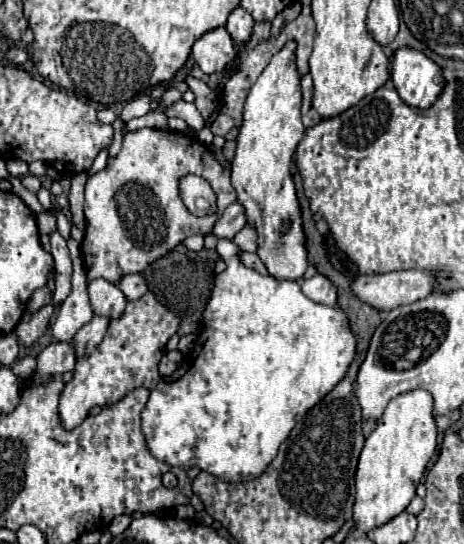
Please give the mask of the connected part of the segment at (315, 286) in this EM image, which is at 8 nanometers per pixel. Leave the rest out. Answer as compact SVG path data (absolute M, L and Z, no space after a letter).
M320 272L302 282L302 292L310 300L314 300L318 304L330 304L330 306L334 306L336 298L338 298L336 286L324 274L320 274Z

